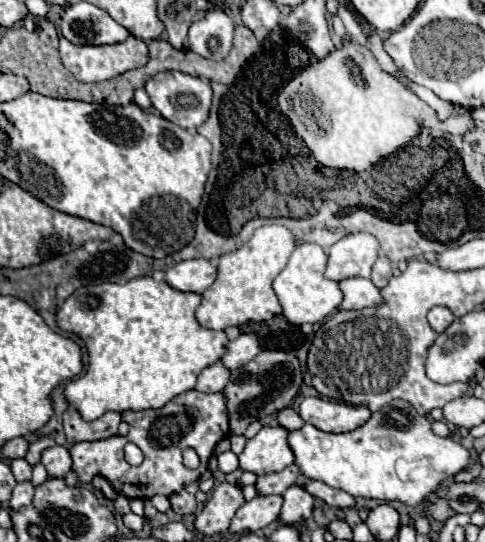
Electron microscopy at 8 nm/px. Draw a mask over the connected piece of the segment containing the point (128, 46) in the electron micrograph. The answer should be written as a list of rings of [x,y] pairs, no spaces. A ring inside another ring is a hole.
[[[59,36],[59,52],[61,52],[61,60],[63,60],[65,68],[79,82],[103,82],[103,80],[119,76],[127,70],[147,64],[147,44],[135,36],[129,36],[125,42],[117,42],[117,44],[109,44],[109,46],[93,46],[93,44],[77,46],[77,44],[71,44],[69,40],[65,40],[65,36]]]

